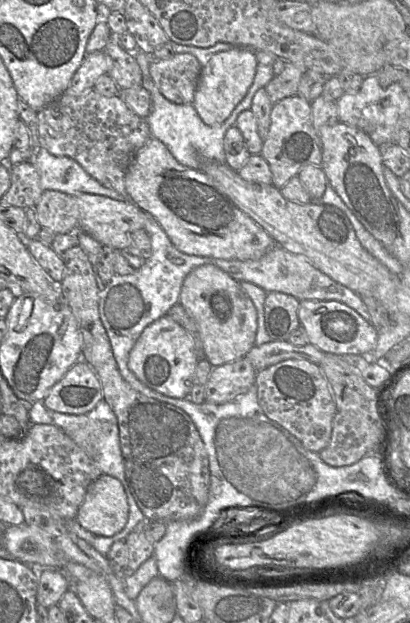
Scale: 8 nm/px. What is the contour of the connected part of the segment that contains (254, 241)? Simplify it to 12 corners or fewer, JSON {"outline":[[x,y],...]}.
{"outline":[[149,138],[125,190],[185,254],[276,245],[202,170]]}

